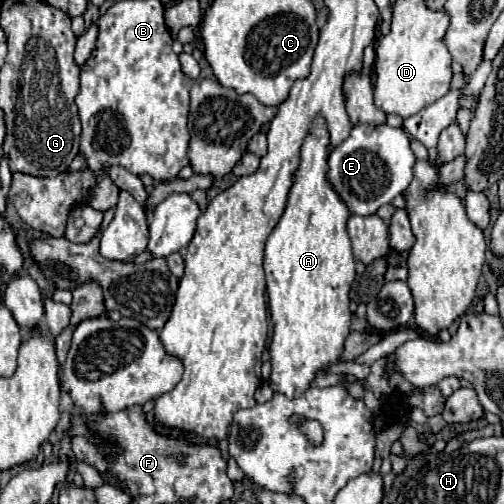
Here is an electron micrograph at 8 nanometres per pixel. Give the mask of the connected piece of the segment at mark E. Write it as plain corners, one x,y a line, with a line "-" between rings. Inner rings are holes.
360,123
360,125
354,125
348,139
344,139
330,153
328,179
332,181
334,189
338,191
338,195
342,197
342,201
348,205
348,209
354,215
374,215
378,207
388,205
396,195
400,195
410,185
414,161
416,161
416,157
410,151
410,141
408,141
408,135
404,133
404,129
394,129
386,123
382,123
382,125

